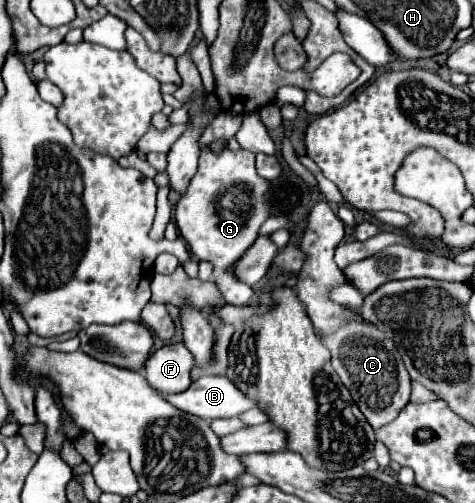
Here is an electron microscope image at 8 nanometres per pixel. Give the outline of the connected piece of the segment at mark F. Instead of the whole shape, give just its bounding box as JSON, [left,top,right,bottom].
[145,344,193,394]

